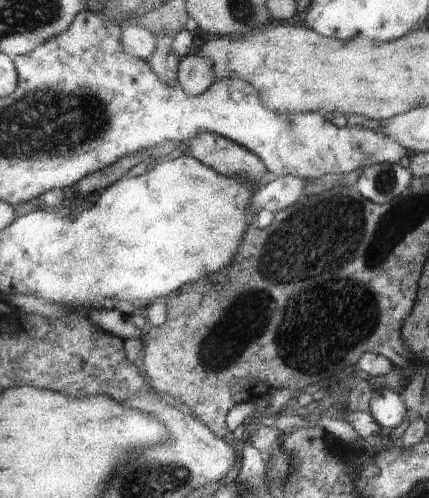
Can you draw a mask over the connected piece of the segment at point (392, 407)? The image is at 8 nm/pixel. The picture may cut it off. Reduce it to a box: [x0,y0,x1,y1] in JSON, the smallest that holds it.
[369,388,407,433]

